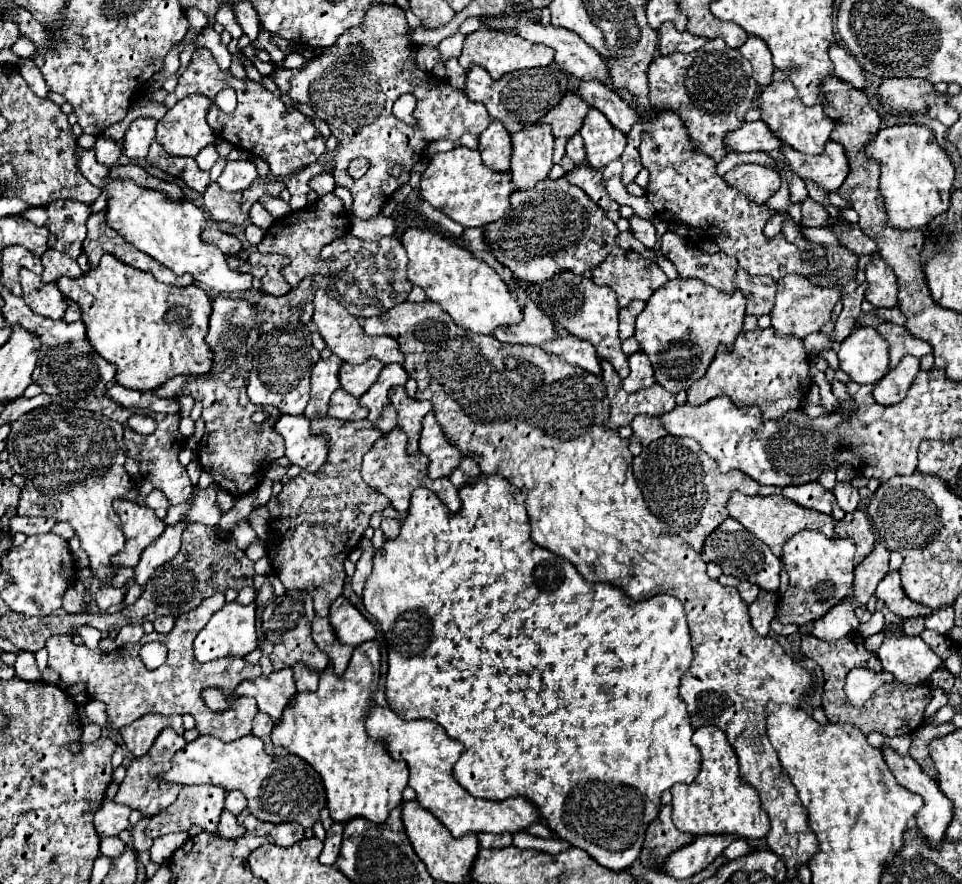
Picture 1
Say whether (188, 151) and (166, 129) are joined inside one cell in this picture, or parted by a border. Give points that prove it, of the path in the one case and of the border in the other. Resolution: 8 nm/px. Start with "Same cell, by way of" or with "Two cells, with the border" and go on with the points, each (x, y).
Same cell, by way of (180, 139)

